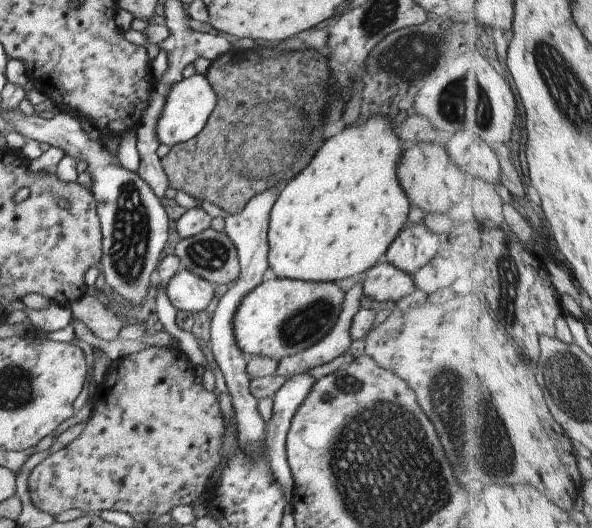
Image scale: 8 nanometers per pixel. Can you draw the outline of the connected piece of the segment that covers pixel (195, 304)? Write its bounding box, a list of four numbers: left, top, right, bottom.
[166,267,213,311]

